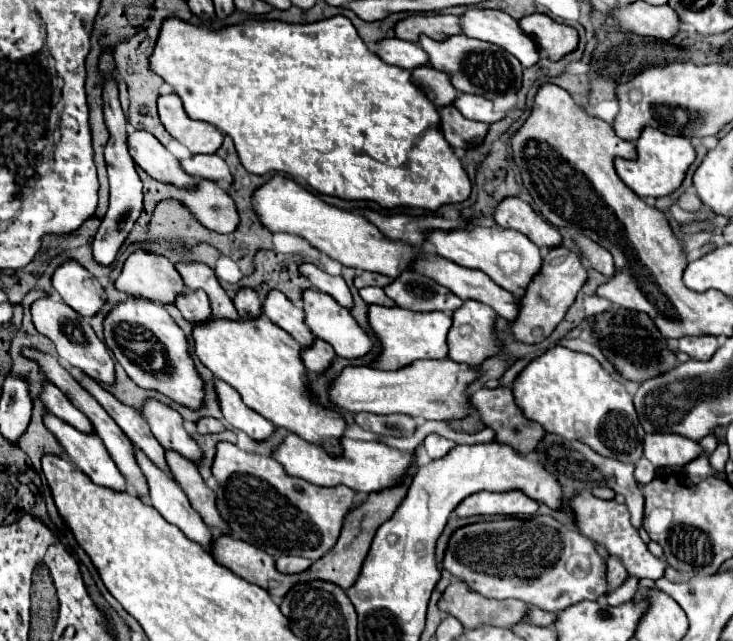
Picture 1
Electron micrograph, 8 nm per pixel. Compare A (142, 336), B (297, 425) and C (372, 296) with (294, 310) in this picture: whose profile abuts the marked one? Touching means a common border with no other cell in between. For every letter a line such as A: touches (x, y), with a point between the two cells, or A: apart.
A: apart
B: touches (283, 329)
C: apart

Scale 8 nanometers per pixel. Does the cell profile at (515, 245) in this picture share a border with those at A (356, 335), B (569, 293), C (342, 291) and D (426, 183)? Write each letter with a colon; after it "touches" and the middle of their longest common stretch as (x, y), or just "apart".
A: apart
B: touches (535, 276)
C: apart
D: apart

